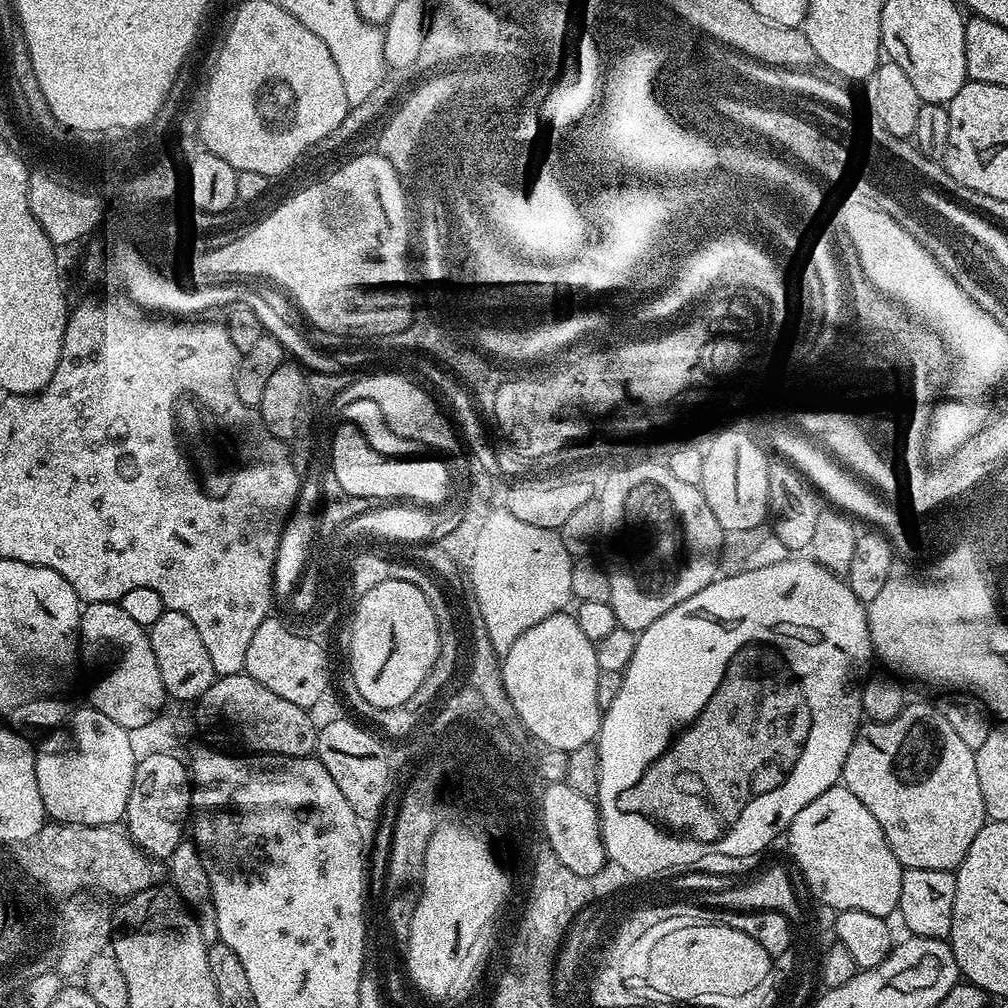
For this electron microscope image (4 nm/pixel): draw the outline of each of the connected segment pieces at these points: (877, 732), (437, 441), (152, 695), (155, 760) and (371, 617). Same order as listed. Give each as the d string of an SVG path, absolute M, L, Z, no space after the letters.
M908 702L898 718L861 723L856 729L850 754L846 754L842 784L862 806L866 806L866 810L870 810L870 814L874 814L890 850L894 850L894 858L898 858L903 869L950 872L959 868L966 858L966 850L970 850L970 842L978 838L978 830L982 830L986 822L975 751L962 742L962 737L950 722L946 722L935 703Z
M384 370L377 376L366 375L356 378L352 385L342 390L335 403L343 406L359 399L369 399L379 405L388 425L398 434L402 434L402 438L414 438L419 444L429 449L441 448L446 454L456 454L461 451L460 440L452 444L452 440L458 436L457 429L454 428L448 432L448 429L454 426L453 421L440 413L441 405L425 393L414 380L408 379L407 376L396 376L390 370Z
M98 602L97 604L84 604L80 614L79 643L82 652L92 659L96 667L96 677L92 680L91 707L97 708L106 718L114 718L118 726L129 730L138 726L146 726L165 707L166 693L162 686L162 674L158 674L158 662L154 662L154 650L150 646L147 631L126 610L122 610L119 603Z
M150 754L137 759L130 798L126 802L123 823L133 842L153 861L166 862L185 839L192 811L190 768L181 758L170 754Z
M387 580L374 586L374 590L366 590L366 594L355 601L350 619L353 638L350 639L350 648L346 655L346 667L354 674L351 682L354 691L366 698L372 706L405 707L425 687L430 670L440 657L438 622L426 594L422 594L418 586L406 580Z

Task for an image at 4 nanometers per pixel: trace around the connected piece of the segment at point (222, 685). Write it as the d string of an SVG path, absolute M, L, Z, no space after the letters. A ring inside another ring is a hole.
M246 674L217 676L210 690L200 696L198 707L200 724L216 743L213 745L240 754L267 754L272 758L315 753L318 724L312 721L313 713L302 706L294 706L294 702L286 702L286 698L278 698L274 690L266 690L262 682Z

